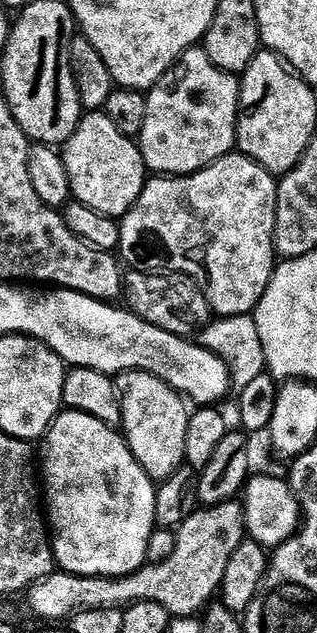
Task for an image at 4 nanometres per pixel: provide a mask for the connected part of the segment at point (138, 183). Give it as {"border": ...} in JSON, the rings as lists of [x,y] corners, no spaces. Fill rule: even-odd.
{"border":[[[91,111],[84,116],[61,152],[72,198],[106,217],[123,218],[147,186],[149,170],[138,144],[132,138],[121,135],[102,111]]]}

